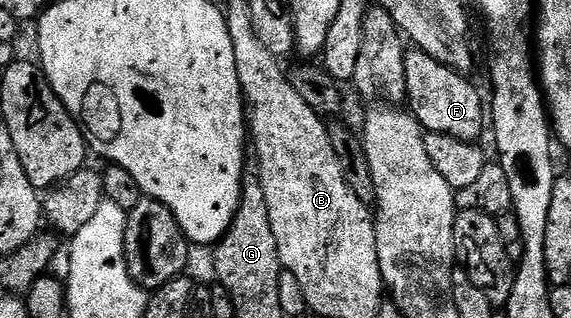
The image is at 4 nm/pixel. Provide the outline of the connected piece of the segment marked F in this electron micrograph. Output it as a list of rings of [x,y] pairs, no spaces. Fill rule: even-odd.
[[[411,51],[405,59],[406,104],[424,130],[478,142],[481,135],[481,102],[473,83],[464,74],[442,65],[428,53]]]

